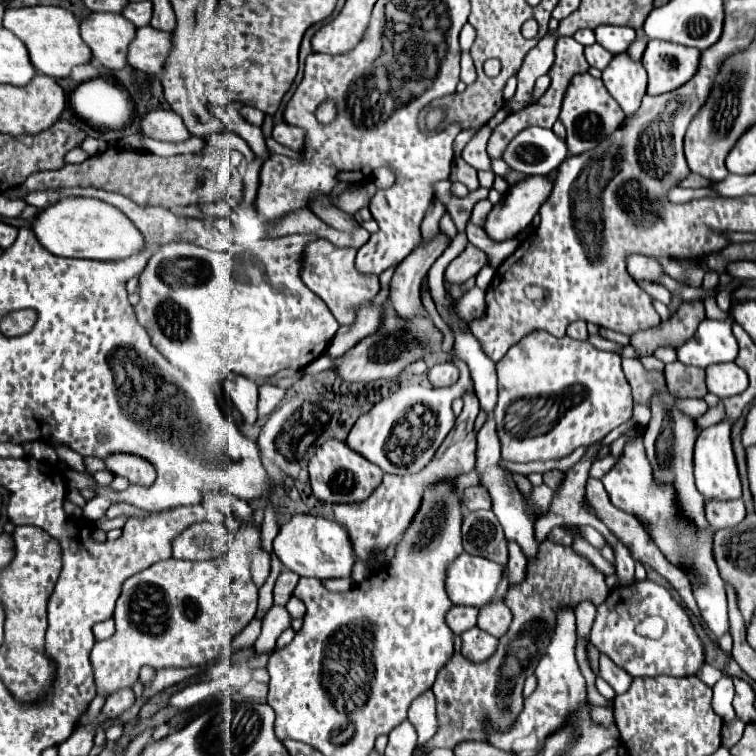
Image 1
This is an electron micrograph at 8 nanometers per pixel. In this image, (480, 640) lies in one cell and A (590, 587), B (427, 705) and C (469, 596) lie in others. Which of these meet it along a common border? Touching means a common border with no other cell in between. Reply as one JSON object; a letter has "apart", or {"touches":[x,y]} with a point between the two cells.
{"A":{"touches":[481,660]},"B":"apart","C":"apart"}

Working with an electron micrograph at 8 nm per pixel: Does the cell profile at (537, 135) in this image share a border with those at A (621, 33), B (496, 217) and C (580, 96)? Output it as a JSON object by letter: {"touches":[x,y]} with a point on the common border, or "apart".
{"A":"apart","B":{"touches":[542,175]},"C":{"touches":[567,147]}}

